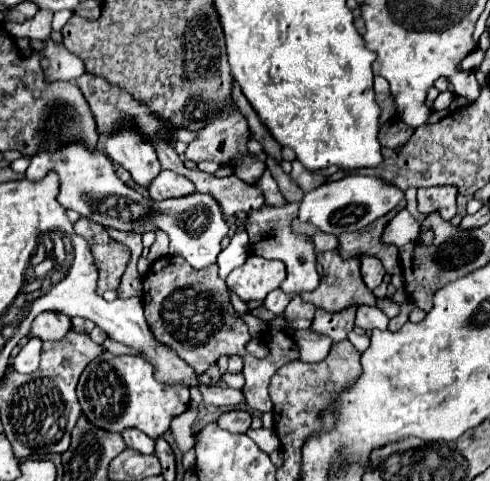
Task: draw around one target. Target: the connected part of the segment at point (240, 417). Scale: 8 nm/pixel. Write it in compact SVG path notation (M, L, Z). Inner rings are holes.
M230 410L218 418L218 426L230 432L246 432L250 428L250 414L246 410Z

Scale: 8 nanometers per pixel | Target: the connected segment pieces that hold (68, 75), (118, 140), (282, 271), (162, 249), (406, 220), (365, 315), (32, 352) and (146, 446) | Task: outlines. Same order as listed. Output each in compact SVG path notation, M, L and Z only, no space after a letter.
M46 40L44 54L44 72L48 80L76 80L86 72L84 62L68 52L64 46L56 46L52 40Z
M124 116L116 124L116 130L106 140L106 154L112 162L124 166L132 174L132 180L144 188L162 170L152 142L140 132L134 116Z
M250 254L242 266L238 266L228 274L226 284L244 302L250 300L262 302L268 292L276 290L284 282L284 278L286 278L286 268L280 260L268 260Z
M156 230L156 240L154 244L150 246L150 252L148 252L148 260L150 262L156 262L158 258L166 256L168 254L168 234L162 232L162 230Z
M402 208L396 212L396 216L384 226L382 238L386 240L386 244L394 244L394 246L404 246L408 242L414 242L418 238L418 230L420 224L412 218L412 214Z
M358 306L356 326L364 328L364 330L374 330L374 328L386 330L388 328L388 316L374 306Z
M30 338L28 344L12 360L14 370L20 372L20 374L34 372L38 368L38 360L40 360L40 348L42 348L42 340L40 338Z
M124 428L122 438L124 438L128 448L134 448L142 454L152 454L154 452L154 440L150 436L146 436L144 432L136 430L136 428Z

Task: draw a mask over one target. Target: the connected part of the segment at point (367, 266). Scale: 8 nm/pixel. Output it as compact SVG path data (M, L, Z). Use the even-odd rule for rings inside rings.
M362 256L362 258L360 258L360 272L362 272L364 284L366 284L370 290L374 290L374 288L382 282L382 278L384 278L384 274L386 274L382 262L380 262L378 258L374 258L374 256Z

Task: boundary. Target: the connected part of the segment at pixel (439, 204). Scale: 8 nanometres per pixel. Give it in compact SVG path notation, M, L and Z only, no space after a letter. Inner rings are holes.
M432 186L418 190L418 210L422 214L438 212L444 220L456 214L456 188L452 186Z

